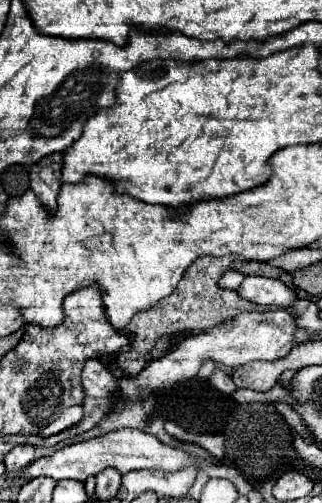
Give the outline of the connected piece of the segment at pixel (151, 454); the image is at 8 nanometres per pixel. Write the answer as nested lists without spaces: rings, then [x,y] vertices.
[[[119,429],[115,433],[85,441],[85,443],[77,443],[77,445],[69,445],[63,447],[59,451],[55,451],[49,457],[41,457],[37,461],[33,461],[27,467],[27,475],[29,479],[35,477],[53,477],[53,479],[75,479],[75,481],[85,481],[89,475],[97,475],[107,467],[117,469],[119,473],[129,473],[135,469],[161,469],[161,471],[177,471],[183,469],[187,465],[195,465],[197,467],[197,459],[193,459],[191,455],[187,455],[185,451],[173,449],[169,445],[163,445],[157,437],[141,431],[141,429]]]

